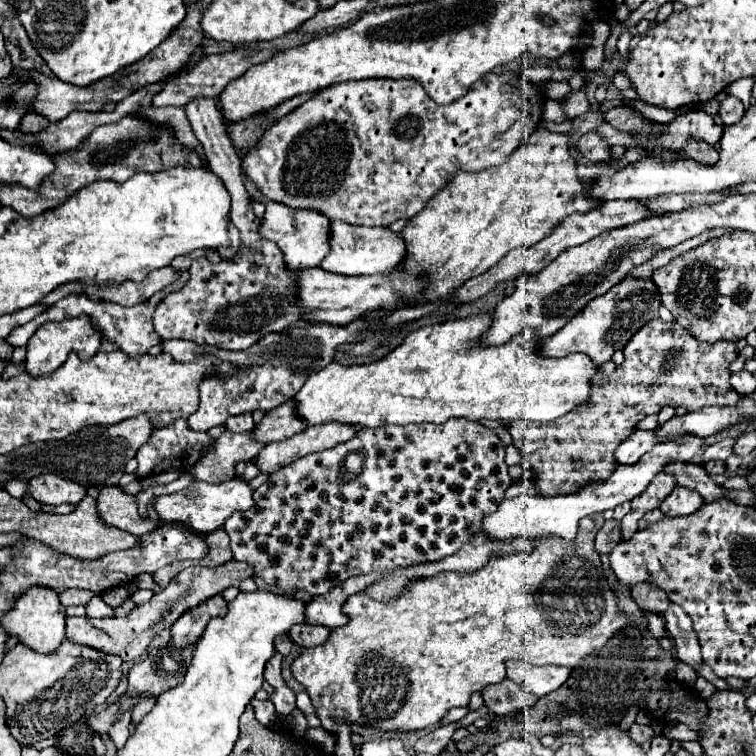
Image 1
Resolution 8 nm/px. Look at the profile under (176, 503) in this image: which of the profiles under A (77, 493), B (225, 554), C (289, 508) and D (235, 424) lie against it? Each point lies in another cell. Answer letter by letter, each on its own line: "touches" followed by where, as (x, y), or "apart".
A: apart
B: touches (213, 530)
C: touches (241, 511)
D: apart

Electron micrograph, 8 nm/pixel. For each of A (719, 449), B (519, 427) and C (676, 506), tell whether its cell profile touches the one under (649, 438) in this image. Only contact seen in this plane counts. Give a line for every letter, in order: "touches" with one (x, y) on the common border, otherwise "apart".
A: apart
B: touches (619, 444)
C: apart

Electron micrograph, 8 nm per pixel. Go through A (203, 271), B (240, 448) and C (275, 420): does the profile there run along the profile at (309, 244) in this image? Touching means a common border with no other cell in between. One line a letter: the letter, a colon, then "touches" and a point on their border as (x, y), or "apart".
A: touches (281, 253)
B: apart
C: apart

